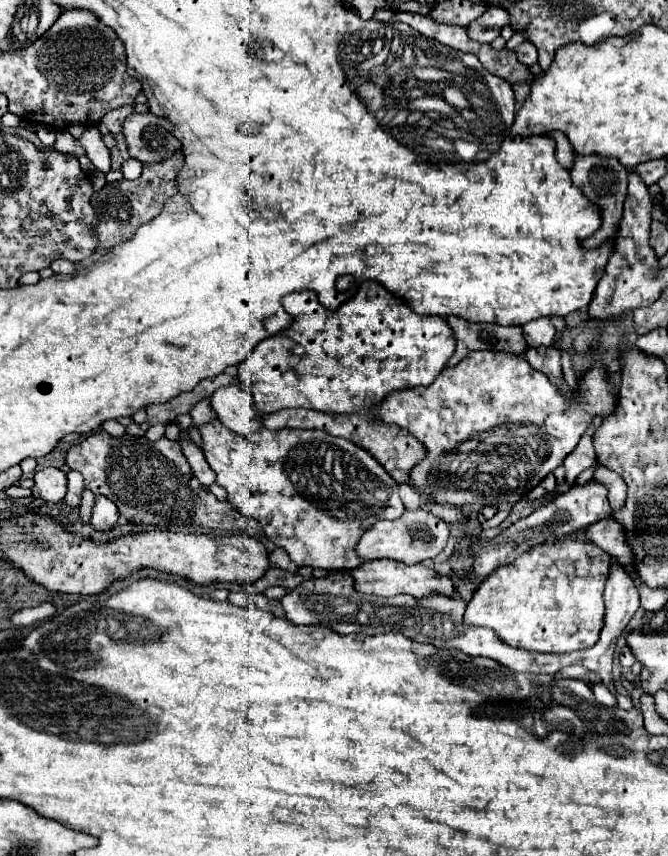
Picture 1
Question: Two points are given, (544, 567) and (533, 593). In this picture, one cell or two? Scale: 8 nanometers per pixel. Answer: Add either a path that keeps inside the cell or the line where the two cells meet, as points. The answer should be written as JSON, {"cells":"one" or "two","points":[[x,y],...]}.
{"cells":"one","points":[[535,579]]}

